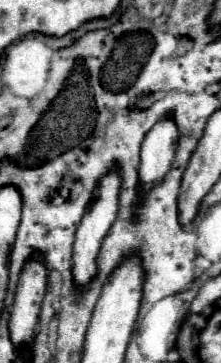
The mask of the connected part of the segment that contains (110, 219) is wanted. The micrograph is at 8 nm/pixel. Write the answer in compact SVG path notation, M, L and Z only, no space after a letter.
M110 171L106 177L100 179L100 185L94 193L94 199L90 201L78 231L76 231L76 241L74 241L74 255L72 255L72 275L74 275L74 287L86 287L94 275L98 273L96 267L96 257L100 251L100 243L104 239L104 235L108 233L108 229L112 227L116 215L118 215L118 191L120 191L120 177L116 171Z

